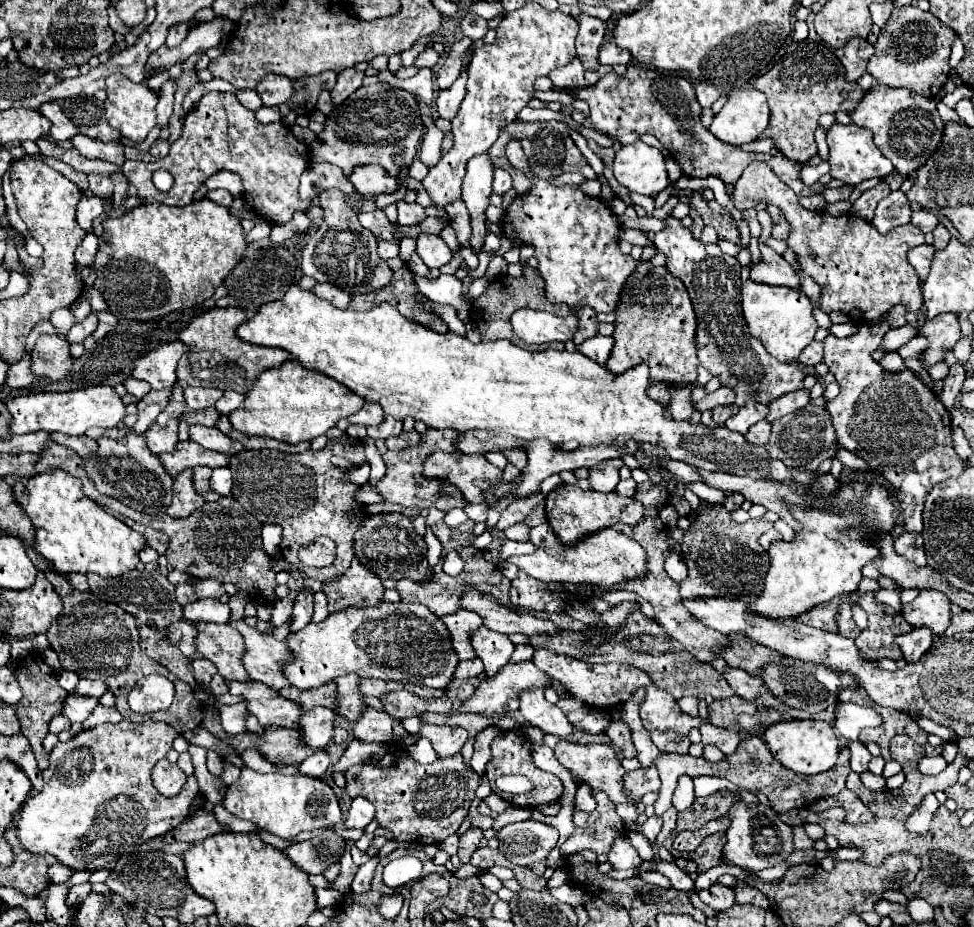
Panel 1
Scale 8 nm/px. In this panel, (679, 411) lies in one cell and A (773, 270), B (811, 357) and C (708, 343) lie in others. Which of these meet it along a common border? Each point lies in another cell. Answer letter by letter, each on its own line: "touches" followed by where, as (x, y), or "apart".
A: apart
B: apart
C: apart

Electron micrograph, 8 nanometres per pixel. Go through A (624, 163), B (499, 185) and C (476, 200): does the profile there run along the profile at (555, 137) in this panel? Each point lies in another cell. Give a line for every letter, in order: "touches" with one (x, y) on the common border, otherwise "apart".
A: apart
B: touches (508, 173)
C: touches (490, 160)

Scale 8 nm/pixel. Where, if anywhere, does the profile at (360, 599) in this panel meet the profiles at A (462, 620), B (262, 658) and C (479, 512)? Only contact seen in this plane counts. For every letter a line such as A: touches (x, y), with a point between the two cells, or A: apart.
A: apart
B: apart
C: apart

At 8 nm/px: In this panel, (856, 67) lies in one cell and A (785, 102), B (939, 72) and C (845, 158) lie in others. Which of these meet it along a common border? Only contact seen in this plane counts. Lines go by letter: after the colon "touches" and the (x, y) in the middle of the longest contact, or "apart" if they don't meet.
A: touches (844, 68)
B: touches (870, 58)
C: apart

